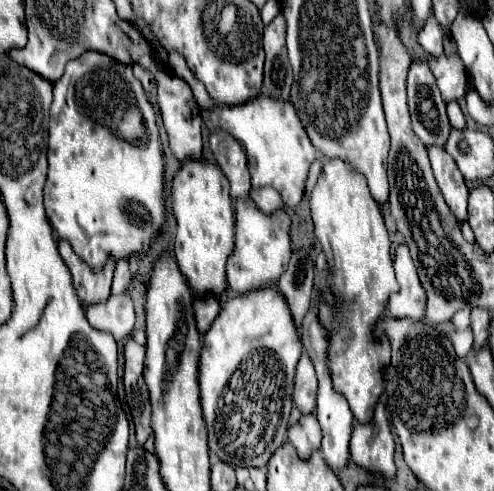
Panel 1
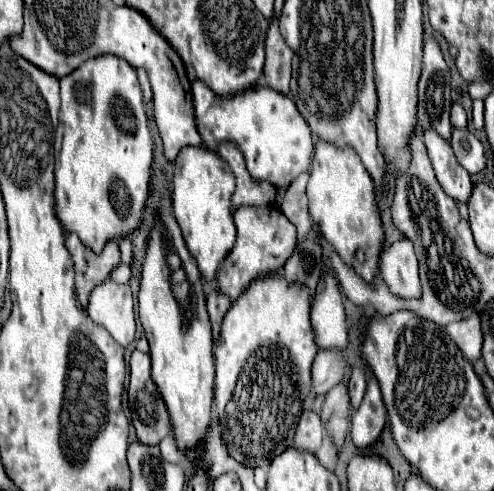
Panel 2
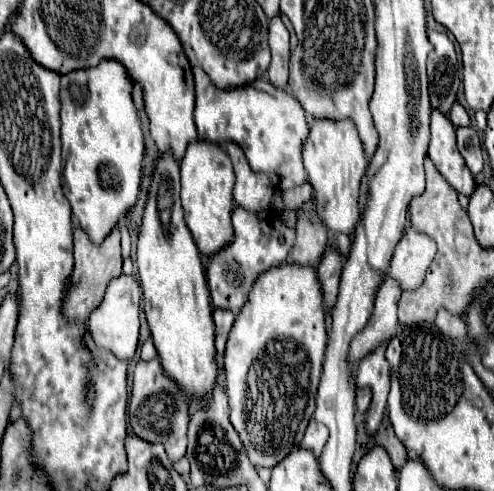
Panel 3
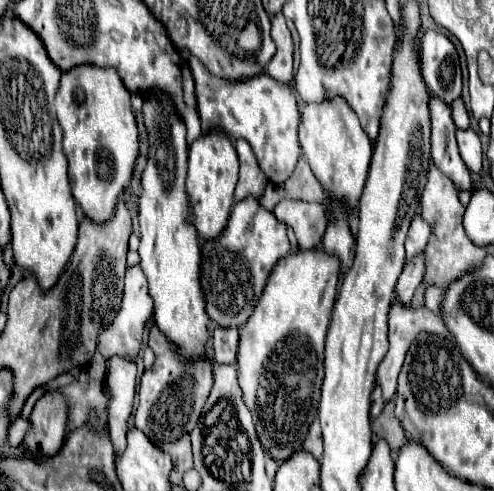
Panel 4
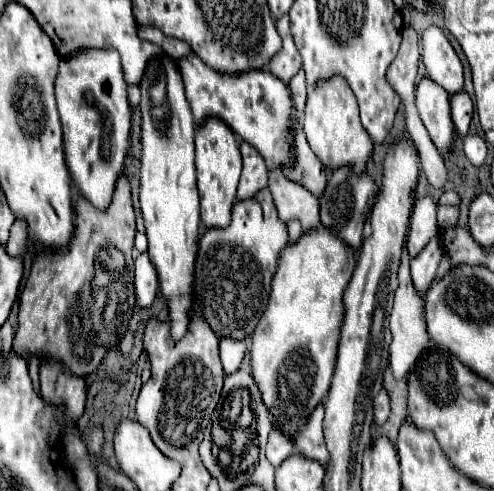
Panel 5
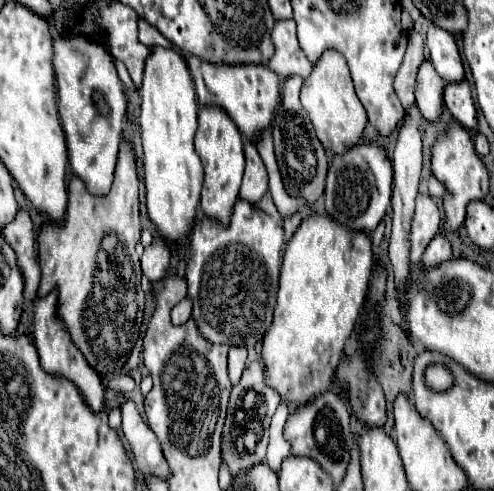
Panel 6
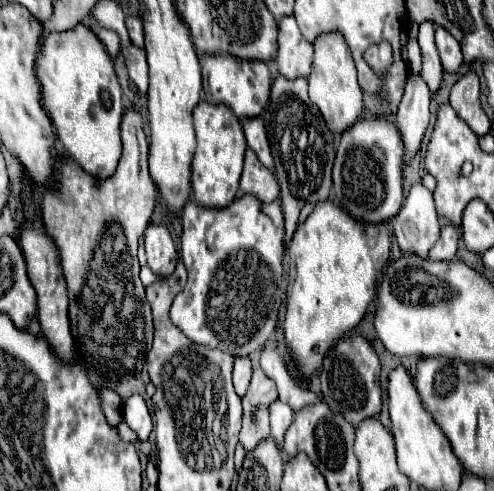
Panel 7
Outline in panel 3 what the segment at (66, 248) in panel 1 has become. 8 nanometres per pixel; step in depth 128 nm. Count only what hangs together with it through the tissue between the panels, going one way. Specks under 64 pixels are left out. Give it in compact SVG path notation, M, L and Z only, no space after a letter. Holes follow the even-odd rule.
M82 228L74 230L74 272L66 288L64 314L78 324L86 324L92 308L96 308L96 300L104 296L104 288L108 280L122 274L122 254L120 254L120 232L112 230L100 246L94 246Z

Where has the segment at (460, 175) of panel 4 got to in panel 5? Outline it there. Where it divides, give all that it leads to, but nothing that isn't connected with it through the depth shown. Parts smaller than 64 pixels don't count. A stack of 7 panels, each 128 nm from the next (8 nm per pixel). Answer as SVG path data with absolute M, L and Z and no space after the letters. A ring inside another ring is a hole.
M422 78L416 88L416 106L420 120L426 126L436 150L446 154L454 146L454 124L450 118L450 96L444 94L444 88L432 84L432 80Z

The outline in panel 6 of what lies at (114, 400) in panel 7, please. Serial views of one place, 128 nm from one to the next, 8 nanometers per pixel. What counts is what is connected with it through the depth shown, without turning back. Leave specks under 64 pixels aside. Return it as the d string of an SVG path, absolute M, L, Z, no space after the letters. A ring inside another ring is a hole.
M52 292L52 296L48 296L48 298L34 300L34 326L36 326L34 342L36 342L40 366L44 368L44 372L68 378L80 390L88 408L94 412L100 412L102 402L104 402L104 386L100 382L100 376L84 360L82 352L78 352L74 348L72 340L68 340L68 332L64 332L64 324L60 324L60 320L56 320L56 292Z

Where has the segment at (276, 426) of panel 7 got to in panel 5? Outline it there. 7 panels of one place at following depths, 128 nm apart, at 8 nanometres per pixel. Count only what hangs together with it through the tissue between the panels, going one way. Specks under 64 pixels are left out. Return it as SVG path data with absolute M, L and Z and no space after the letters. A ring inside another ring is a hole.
M270 432L268 444L266 444L266 456L274 468L278 468L282 464L282 460L286 460L292 452L294 452L292 440L284 440L284 436L280 436L280 432Z

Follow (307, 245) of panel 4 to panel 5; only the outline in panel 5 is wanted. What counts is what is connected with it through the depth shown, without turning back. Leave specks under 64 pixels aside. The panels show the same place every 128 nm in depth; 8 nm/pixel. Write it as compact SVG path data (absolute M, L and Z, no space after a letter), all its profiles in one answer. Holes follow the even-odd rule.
M278 168L270 170L268 188L272 192L272 198L274 198L274 204L278 208L278 216L282 222L290 222L292 218L296 218L296 220L300 220L304 232L320 226L318 198L312 196L300 184L284 180L282 170L278 170Z

